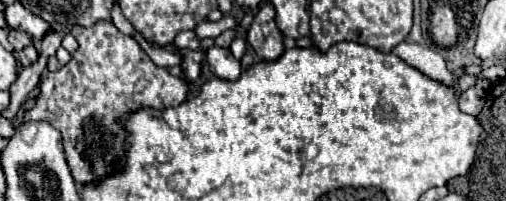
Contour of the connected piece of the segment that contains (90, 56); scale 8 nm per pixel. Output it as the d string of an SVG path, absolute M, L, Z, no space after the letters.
M99 20L87 28L73 26L71 34L77 38L79 50L59 72L43 76L35 106L25 112L23 122L43 120L61 132L71 174L77 184L83 184L83 180L103 176L107 164L115 160L115 152L123 148L123 128L115 124L123 112L181 104L187 100L189 86L165 68L155 66L139 44L121 34L113 22Z

